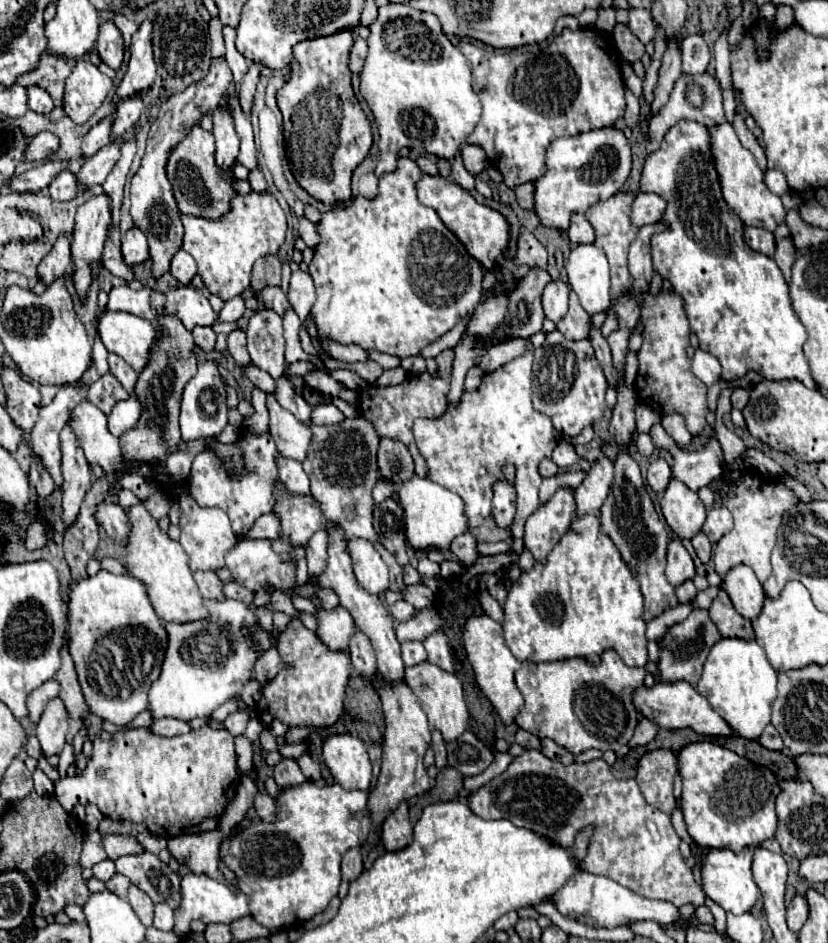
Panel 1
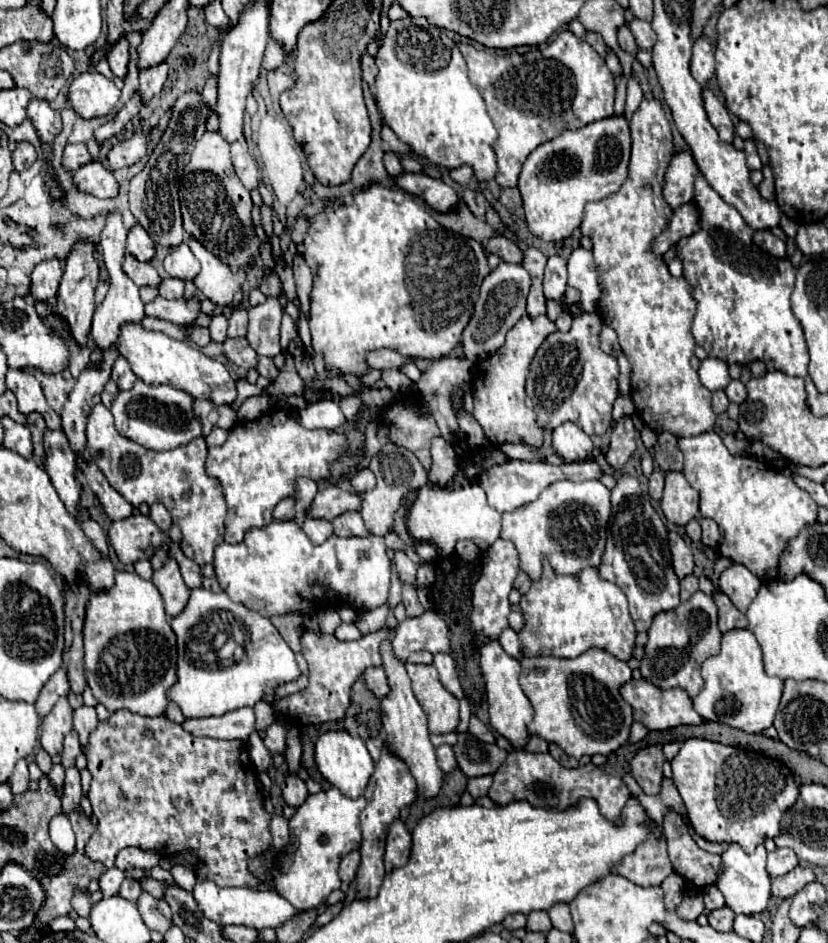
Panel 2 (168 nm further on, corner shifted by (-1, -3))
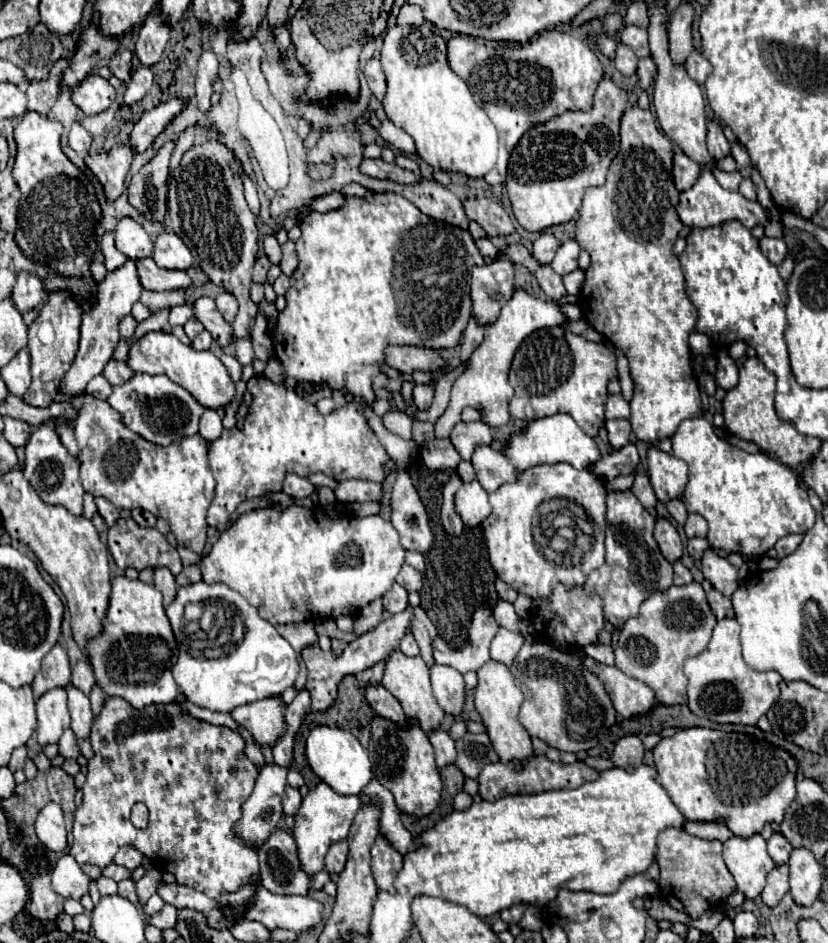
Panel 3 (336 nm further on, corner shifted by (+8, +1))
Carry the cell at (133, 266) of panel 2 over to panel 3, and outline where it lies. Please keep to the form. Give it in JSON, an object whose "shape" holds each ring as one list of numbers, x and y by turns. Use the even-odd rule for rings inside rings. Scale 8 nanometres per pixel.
{"shape":[[152,258,136,260,136,268,138,268,140,284,146,290,160,292,160,290,174,290,174,288,188,288,190,286,190,278,186,272,160,268,160,266,156,266,156,262]]}

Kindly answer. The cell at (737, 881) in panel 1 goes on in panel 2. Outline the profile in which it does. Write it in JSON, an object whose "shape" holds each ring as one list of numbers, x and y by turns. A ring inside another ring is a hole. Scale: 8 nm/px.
{"shape":[[731,844,721,858,725,870,721,872,717,888,723,894,745,894,745,910,763,912,771,898,765,846,761,844,753,854,747,854,739,844]]}

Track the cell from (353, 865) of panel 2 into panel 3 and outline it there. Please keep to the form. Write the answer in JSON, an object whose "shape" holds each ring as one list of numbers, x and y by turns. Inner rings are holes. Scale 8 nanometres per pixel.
{"shape":[[346,840,332,844,328,854,326,854,326,870,330,874,340,874,344,870,344,866,346,866,346,858,348,858,348,844,346,844]]}

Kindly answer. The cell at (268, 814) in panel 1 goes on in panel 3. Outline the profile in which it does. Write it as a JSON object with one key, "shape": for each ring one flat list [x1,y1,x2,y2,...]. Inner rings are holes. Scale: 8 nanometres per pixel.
{"shape":[[276,828,260,846,260,878,274,894,308,894,310,878,300,870,294,838]]}

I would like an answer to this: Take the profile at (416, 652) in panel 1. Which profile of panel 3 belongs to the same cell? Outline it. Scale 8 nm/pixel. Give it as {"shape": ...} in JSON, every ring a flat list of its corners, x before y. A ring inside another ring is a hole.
{"shape":[[406,634,406,636,402,638,400,650,402,650,406,656,420,656,420,648,418,648,418,644,416,644,416,640,414,640,412,634]]}

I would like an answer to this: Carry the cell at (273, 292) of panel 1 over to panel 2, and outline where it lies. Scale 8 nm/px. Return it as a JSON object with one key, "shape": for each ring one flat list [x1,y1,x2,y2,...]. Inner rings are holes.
{"shape":[[275,272,267,274,261,278,259,282,259,290,265,294,265,296,277,296,281,292,281,282,279,282,279,276]]}

